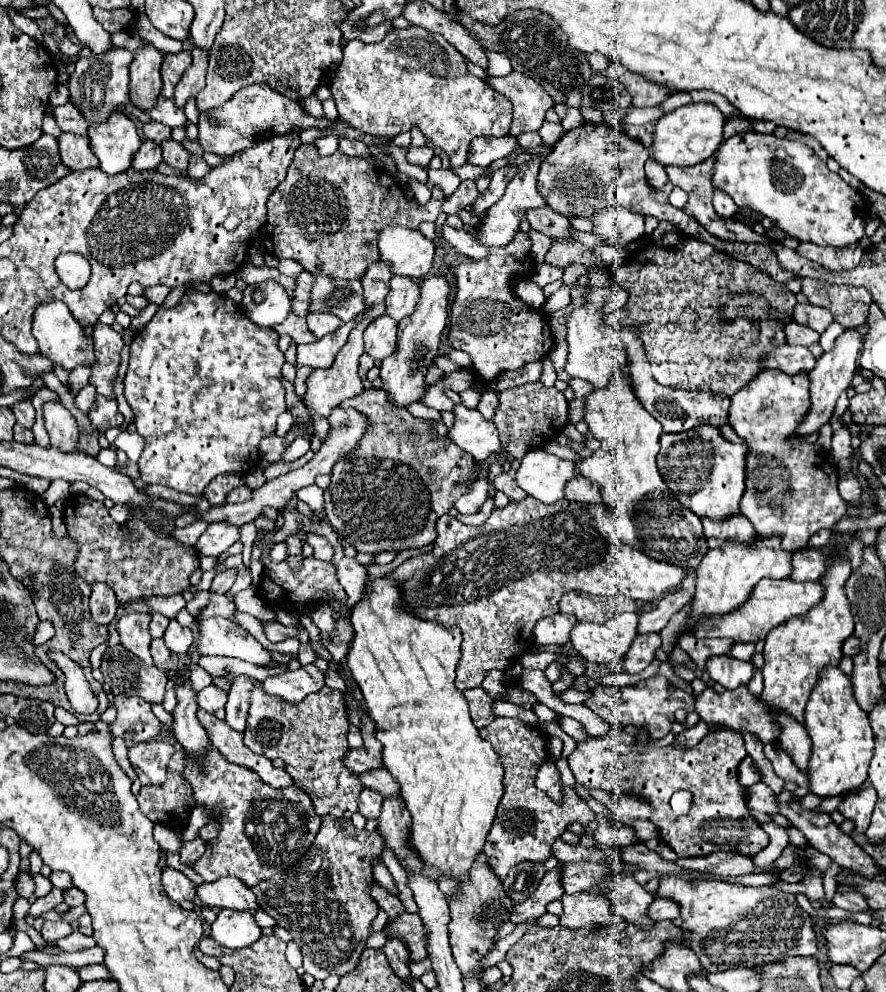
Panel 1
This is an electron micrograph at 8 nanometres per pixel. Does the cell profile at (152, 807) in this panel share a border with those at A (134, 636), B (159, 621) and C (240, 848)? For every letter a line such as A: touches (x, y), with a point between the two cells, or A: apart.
A: apart
B: apart
C: touches (187, 781)

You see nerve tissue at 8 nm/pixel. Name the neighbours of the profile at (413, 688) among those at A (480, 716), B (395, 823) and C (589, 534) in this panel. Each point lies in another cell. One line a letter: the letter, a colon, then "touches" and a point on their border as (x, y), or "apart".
A: touches (469, 712)
B: touches (408, 834)
C: touches (438, 623)

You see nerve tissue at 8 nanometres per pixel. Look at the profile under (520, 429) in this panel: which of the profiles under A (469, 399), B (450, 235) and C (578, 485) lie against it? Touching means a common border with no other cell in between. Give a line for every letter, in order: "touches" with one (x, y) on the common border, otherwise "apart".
A: apart
B: apart
C: apart

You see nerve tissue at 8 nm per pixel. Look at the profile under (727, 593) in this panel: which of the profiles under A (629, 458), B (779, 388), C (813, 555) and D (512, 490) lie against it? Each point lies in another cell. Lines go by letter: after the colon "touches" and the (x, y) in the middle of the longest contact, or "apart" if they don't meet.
A: touches (701, 559)
B: touches (778, 539)
C: touches (791, 564)
D: apart

